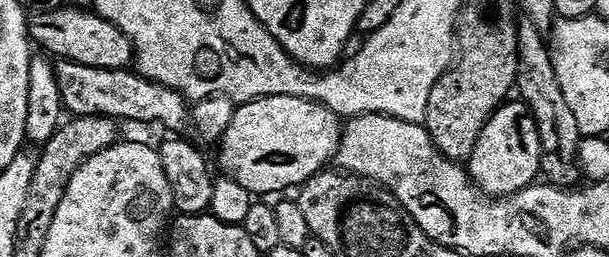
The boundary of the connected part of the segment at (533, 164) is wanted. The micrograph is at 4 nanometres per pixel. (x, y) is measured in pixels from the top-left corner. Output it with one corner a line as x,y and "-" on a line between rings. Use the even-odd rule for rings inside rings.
522,100
500,106
489,124
485,124
477,148
473,148
469,173
472,182
488,198
509,198
526,186
536,185
541,174
541,136
537,132
537,120
533,120
531,110

